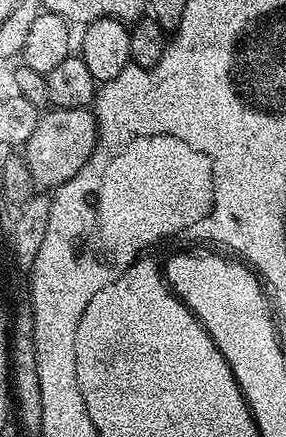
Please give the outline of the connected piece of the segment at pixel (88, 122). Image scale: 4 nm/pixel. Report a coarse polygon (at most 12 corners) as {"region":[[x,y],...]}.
{"region":[[52,107],[22,146],[37,186],[74,179],[96,146],[91,108]]}

